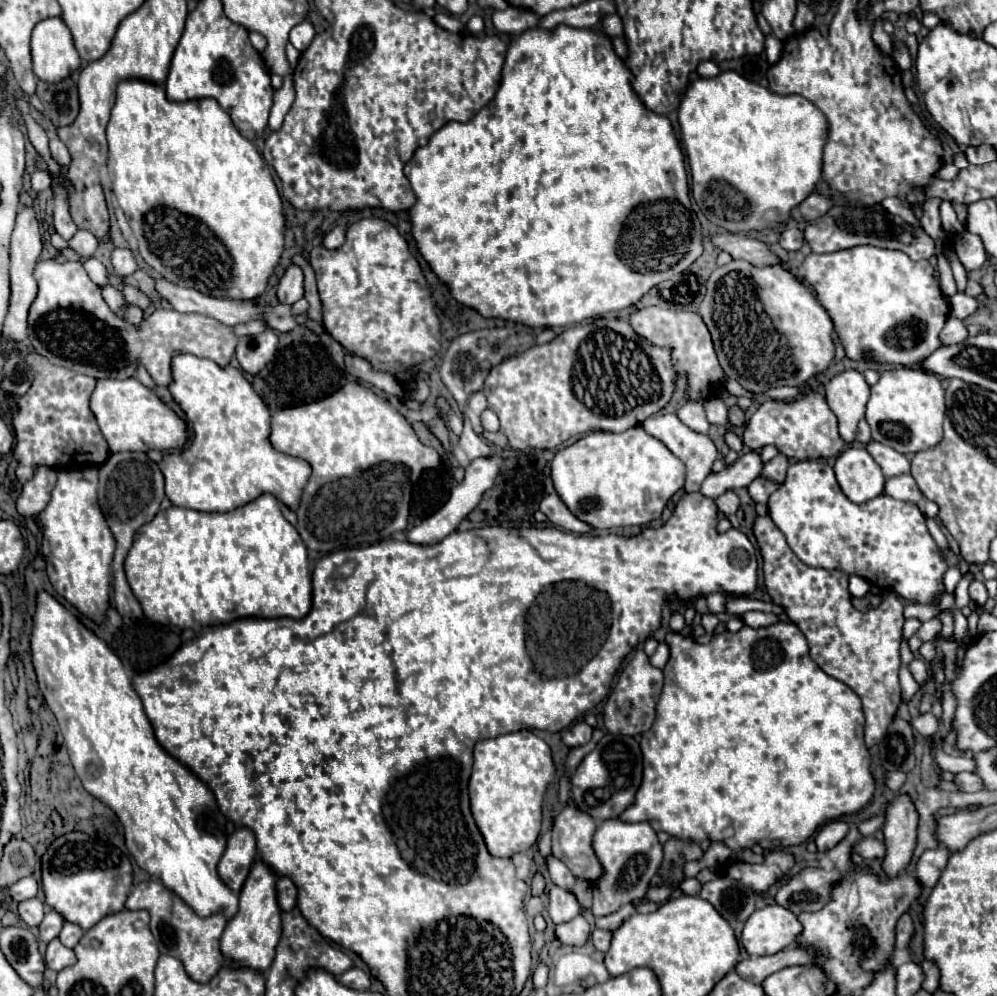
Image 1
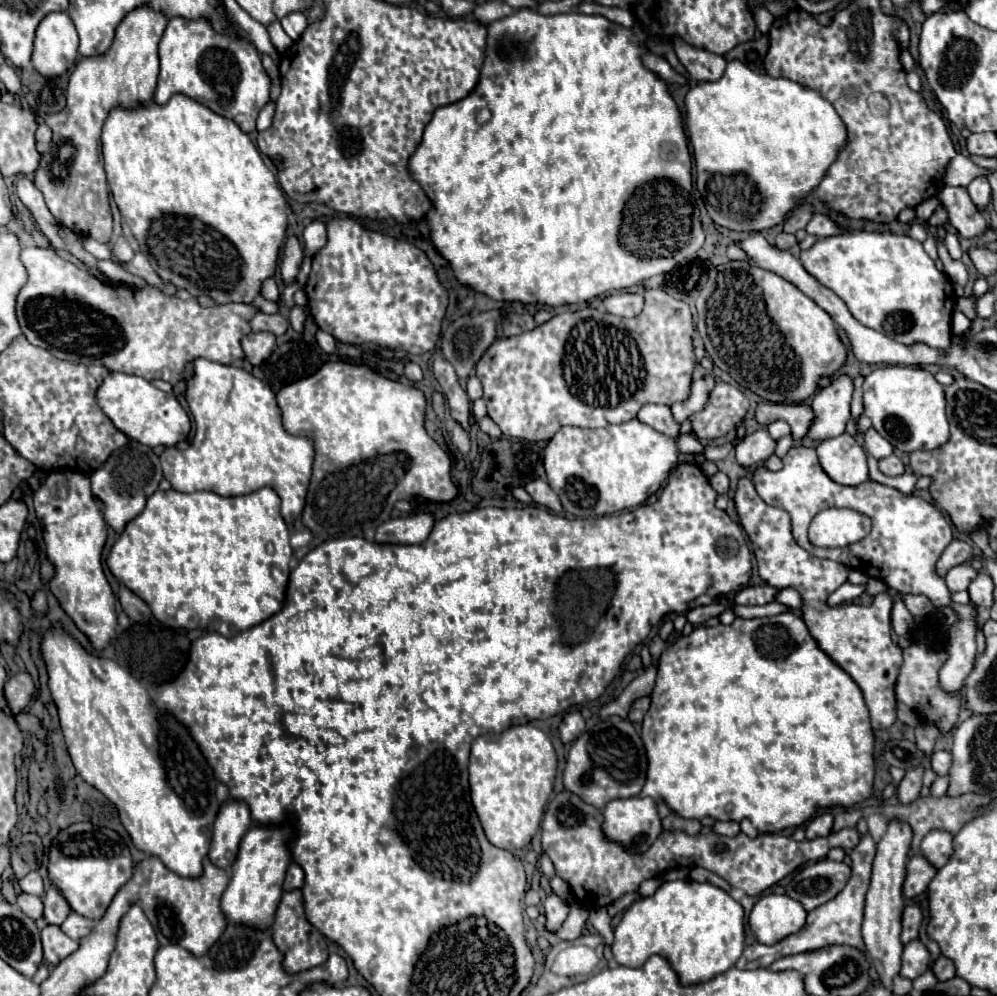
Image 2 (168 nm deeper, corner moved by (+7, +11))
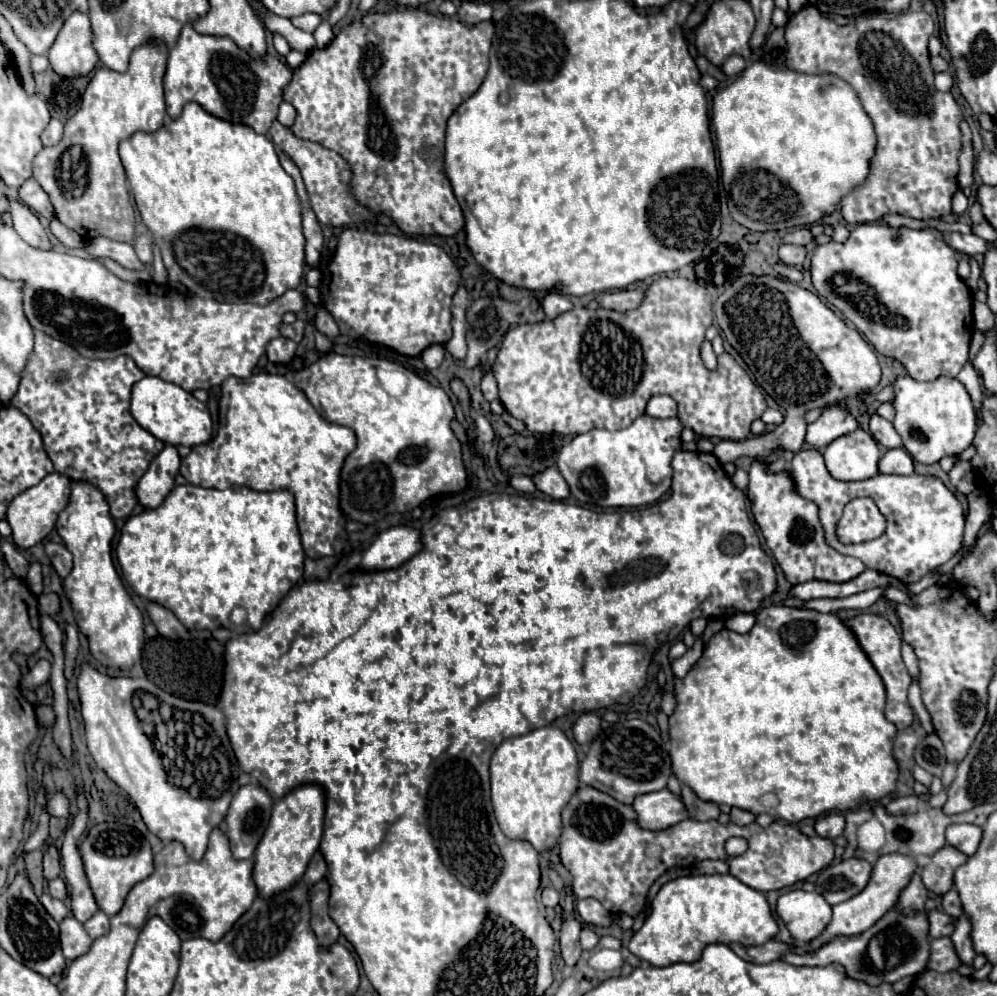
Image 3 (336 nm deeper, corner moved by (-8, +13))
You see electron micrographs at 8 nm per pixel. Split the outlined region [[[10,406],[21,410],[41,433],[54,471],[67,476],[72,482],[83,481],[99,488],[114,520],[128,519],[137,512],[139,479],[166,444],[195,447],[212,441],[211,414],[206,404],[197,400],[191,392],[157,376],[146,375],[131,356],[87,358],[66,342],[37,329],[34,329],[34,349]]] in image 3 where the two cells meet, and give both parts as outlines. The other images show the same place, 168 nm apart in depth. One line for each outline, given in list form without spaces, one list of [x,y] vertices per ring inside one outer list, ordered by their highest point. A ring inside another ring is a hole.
[[[34,329],[34,349],[31,352],[21,382],[10,406],[21,410],[33,427],[41,433],[45,450],[54,471],[72,482],[87,482],[99,488],[110,509],[112,519],[128,519],[134,515],[138,503],[136,493],[139,479],[147,472],[155,456],[166,444],[141,428],[132,416],[131,391],[139,380],[146,378],[131,356],[118,355],[112,359],[87,358],[76,348]]]
[[[146,375],[133,386],[130,408],[139,426],[164,444],[195,447],[212,441],[213,422],[206,404],[177,384]]]

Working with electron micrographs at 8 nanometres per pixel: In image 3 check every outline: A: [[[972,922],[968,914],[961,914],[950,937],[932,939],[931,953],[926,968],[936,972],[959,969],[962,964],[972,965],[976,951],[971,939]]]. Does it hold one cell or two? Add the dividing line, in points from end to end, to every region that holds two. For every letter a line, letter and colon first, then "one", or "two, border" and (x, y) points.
A: two, border (950, 936), (953, 947), (962, 963)

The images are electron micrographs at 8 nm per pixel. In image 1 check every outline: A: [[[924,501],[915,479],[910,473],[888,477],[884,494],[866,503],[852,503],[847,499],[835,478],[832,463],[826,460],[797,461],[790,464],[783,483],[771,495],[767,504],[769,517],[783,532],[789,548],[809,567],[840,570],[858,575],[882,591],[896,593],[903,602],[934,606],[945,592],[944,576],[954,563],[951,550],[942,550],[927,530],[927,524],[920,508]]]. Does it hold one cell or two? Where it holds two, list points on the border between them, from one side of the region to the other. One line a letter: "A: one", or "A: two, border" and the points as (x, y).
A: two, border (884, 494), (886, 493), (901, 500), (909, 500), (918, 505)

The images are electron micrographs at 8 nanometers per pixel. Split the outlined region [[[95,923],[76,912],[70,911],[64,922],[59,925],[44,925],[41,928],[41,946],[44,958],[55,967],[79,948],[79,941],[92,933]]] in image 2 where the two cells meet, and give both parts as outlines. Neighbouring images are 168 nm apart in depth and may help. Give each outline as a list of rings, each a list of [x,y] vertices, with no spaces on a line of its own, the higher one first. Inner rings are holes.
[[[70,911],[64,922],[59,924],[62,932],[76,941],[87,938],[92,933],[93,927],[95,927],[95,923],[92,920],[88,920],[88,918],[84,918],[84,916],[73,911]]]
[[[44,925],[41,928],[41,946],[44,946],[44,958],[55,967],[79,948],[79,941],[66,936],[59,925]]]

